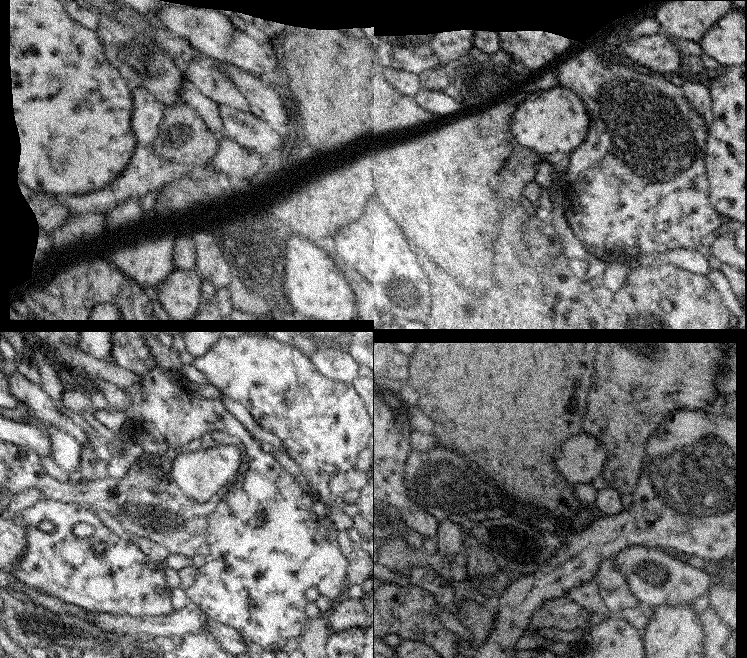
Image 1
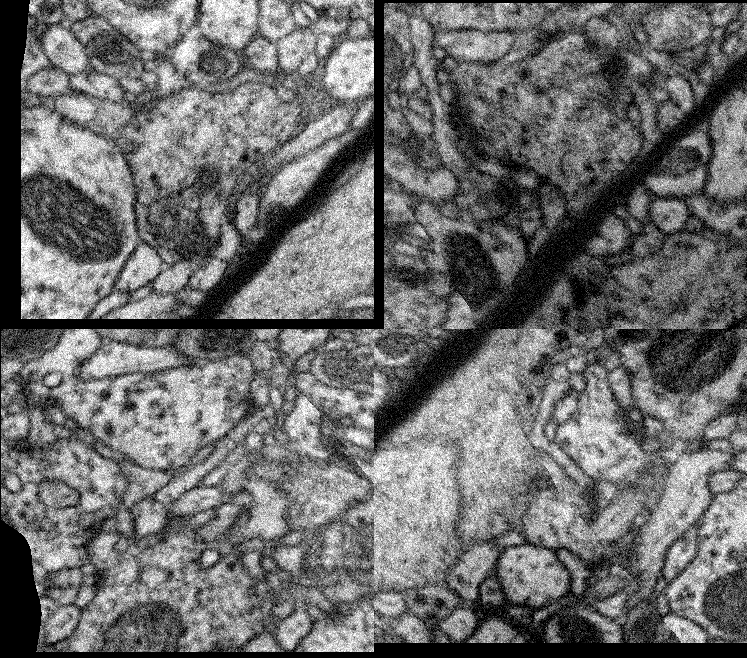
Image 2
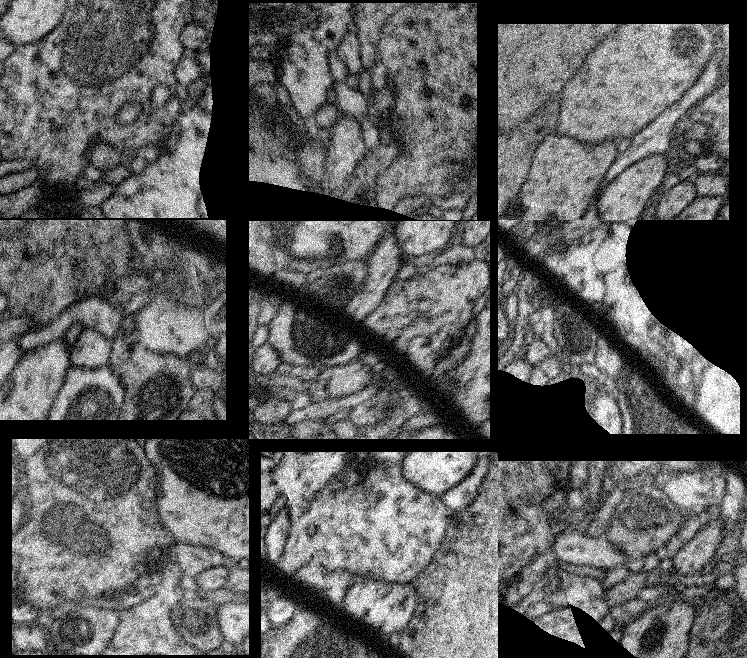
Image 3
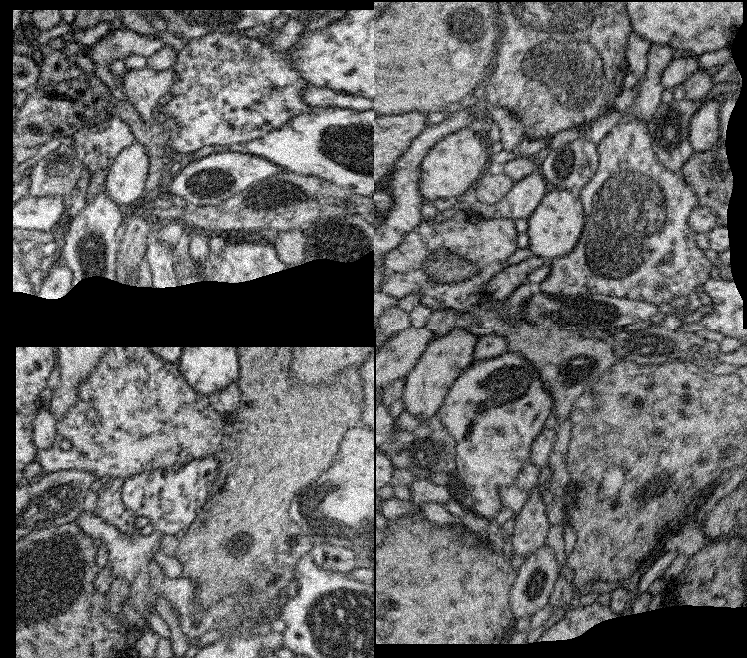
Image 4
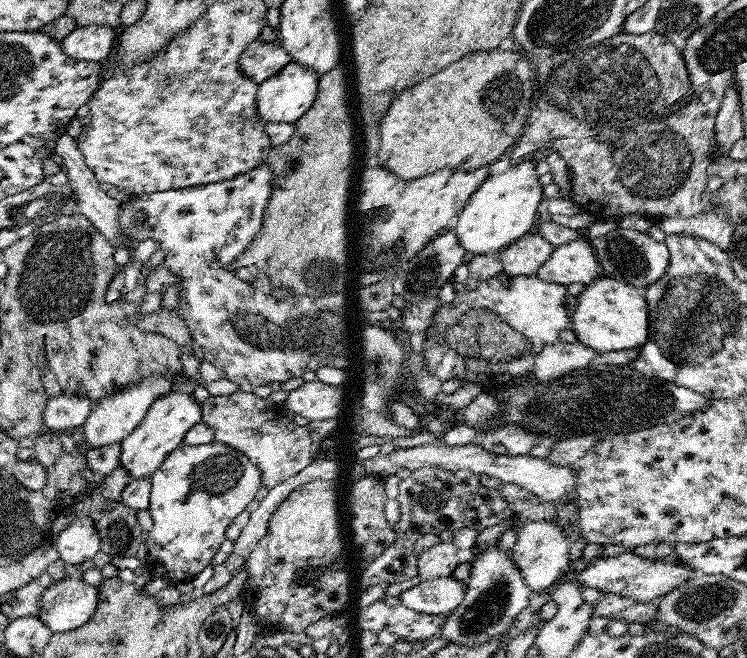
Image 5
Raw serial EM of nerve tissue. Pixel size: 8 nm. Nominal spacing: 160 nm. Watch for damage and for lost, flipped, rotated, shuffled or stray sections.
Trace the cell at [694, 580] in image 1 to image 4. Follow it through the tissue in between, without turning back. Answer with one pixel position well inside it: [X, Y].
[497, 406]

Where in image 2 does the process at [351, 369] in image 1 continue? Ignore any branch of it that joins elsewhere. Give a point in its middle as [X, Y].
[391, 346]

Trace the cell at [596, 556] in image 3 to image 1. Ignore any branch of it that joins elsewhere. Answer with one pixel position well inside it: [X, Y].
[418, 657]

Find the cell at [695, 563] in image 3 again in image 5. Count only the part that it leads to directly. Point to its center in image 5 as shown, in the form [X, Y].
[541, 555]

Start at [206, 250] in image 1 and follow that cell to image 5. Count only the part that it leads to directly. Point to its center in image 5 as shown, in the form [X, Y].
[529, 253]

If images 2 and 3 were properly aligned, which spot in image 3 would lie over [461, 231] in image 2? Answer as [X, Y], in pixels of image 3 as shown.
[315, 361]

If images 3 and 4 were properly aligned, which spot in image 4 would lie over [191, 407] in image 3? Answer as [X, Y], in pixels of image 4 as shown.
[612, 363]

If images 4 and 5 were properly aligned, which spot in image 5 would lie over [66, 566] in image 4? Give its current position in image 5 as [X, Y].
[82, 265]

